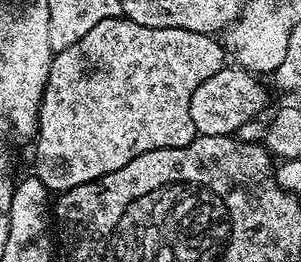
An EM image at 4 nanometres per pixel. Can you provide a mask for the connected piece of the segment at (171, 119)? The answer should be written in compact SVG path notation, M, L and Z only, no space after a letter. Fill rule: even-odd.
M122 16L104 18L92 26L80 42L59 47L50 61L50 73L38 111L38 131L33 141L33 175L44 182L51 194L99 180L104 174L128 166L132 158L148 150L188 146L196 135L192 126L192 94L200 82L227 67L228 52L221 39L192 30L140 26Z

